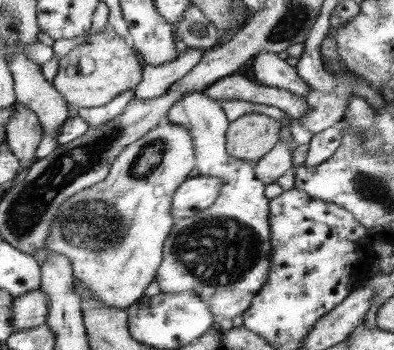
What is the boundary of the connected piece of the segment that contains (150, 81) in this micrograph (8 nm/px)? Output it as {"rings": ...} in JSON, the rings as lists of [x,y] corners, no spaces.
{"rings":[[[187,48],[170,62],[154,66],[144,64],[142,79],[136,86],[135,98],[160,98],[181,78],[184,78],[207,52],[205,48]]]}

